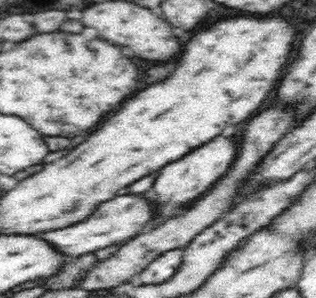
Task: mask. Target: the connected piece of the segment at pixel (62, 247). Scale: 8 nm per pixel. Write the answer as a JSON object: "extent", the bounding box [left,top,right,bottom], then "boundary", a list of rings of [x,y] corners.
{"extent":[39,194,153,256],"boundary":[[[127,194],[127,196],[117,196],[113,200],[107,200],[107,202],[99,204],[87,220],[77,222],[77,224],[67,226],[67,228],[61,228],[61,230],[43,232],[43,234],[39,234],[39,238],[49,242],[61,254],[81,256],[81,254],[87,254],[87,252],[101,250],[105,246],[119,245],[126,238],[137,237],[145,230],[145,226],[149,226],[149,224],[153,224],[151,204],[147,204],[143,198]]]}

